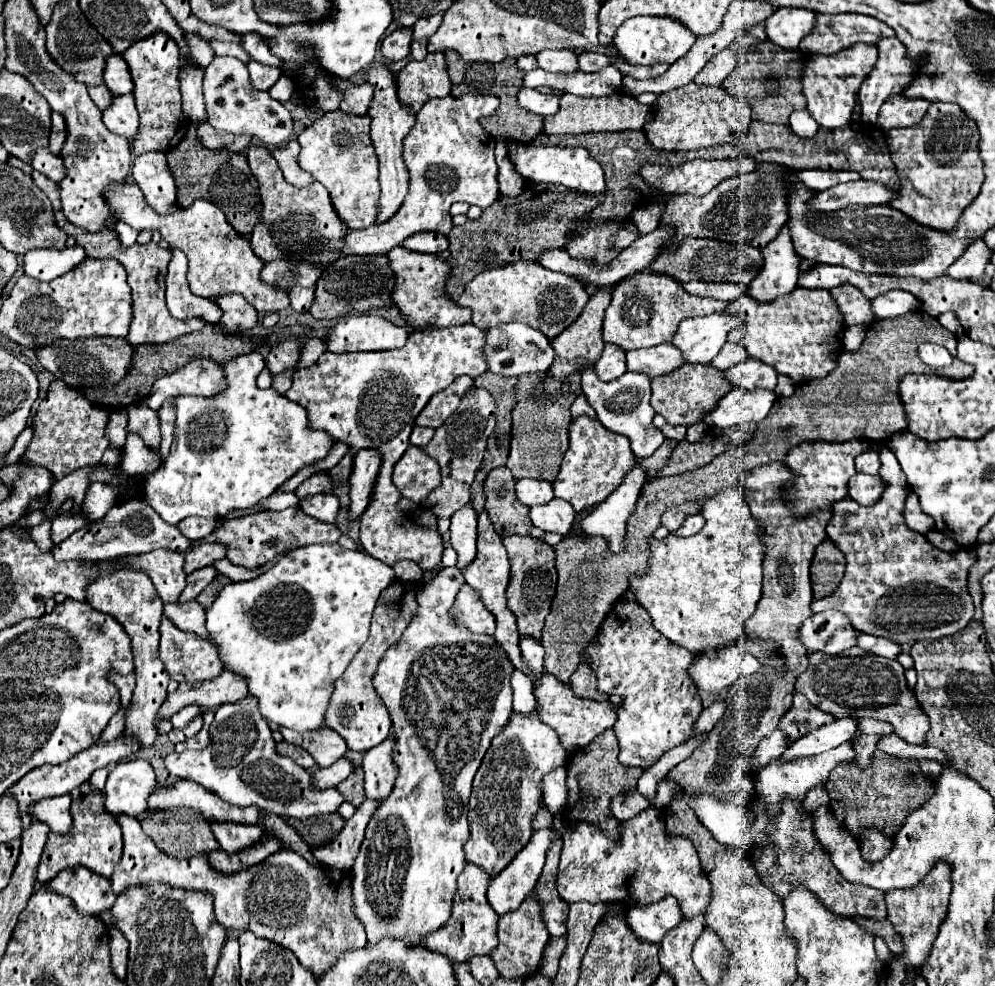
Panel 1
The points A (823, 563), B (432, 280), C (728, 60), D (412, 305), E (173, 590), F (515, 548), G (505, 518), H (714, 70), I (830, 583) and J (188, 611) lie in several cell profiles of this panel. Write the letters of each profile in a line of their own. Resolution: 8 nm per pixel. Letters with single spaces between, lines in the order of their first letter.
A I
B D
C H
E
F
G
J

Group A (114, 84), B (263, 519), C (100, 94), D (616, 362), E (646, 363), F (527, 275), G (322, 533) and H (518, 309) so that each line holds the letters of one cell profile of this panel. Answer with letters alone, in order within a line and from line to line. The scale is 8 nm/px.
A
B G
C
D
E
F H

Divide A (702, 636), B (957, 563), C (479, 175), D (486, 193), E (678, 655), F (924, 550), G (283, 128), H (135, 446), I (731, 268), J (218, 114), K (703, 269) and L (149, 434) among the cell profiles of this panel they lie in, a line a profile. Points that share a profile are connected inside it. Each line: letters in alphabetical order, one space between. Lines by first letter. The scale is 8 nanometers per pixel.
A
B F
C D
E
G J
H
I K
L

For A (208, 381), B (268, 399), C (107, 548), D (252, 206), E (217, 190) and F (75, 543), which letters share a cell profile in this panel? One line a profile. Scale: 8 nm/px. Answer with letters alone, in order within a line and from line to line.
A
B
C F
D E

